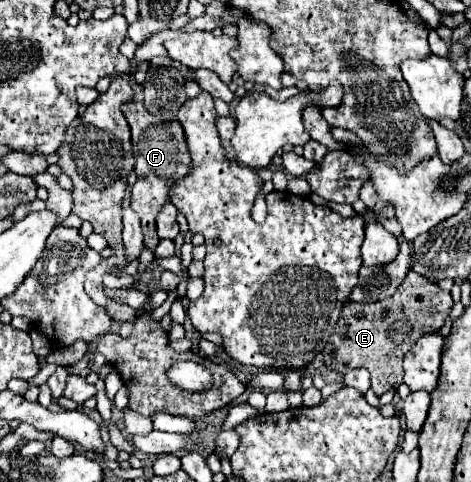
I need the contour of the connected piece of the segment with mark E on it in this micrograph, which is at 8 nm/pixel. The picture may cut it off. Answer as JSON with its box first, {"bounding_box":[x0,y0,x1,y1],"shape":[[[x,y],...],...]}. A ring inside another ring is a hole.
{"bounding_box":[323,270,453,396],"shape":[[[409,270],[391,298],[379,302],[347,302],[339,326],[323,350],[325,366],[339,374],[347,374],[353,368],[367,368],[371,374],[371,388],[377,396],[395,390],[403,382],[403,354],[419,336],[439,330],[449,316],[451,306],[453,300],[449,292],[441,290],[415,270]]]}

